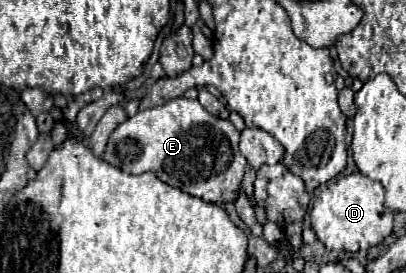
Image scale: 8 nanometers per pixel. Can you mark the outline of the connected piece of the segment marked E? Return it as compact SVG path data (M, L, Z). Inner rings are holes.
M178 97L160 107L138 111L126 119L108 139L102 159L126 173L156 173L164 183L200 197L208 203L234 203L242 189L242 177L248 161L238 149L240 133L230 121L210 115L198 99Z

